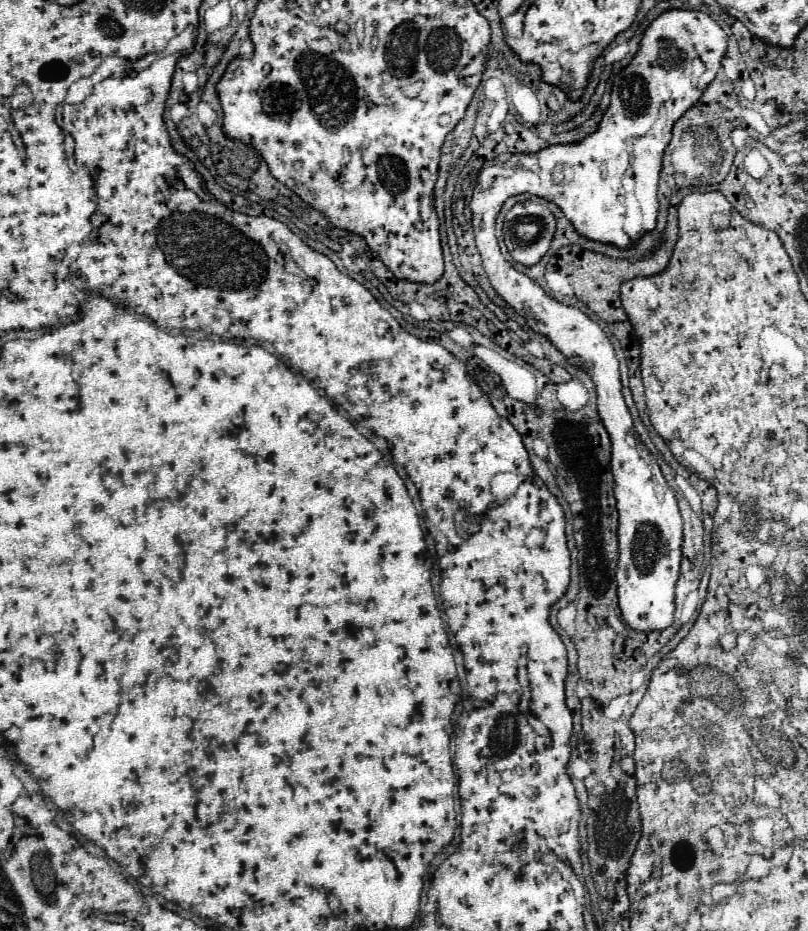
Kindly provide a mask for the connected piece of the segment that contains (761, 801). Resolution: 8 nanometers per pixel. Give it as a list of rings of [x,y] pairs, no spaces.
[[[757,776],[755,780],[755,794],[753,794],[753,802],[757,806],[769,806],[769,808],[779,808],[781,806],[781,798],[775,792],[775,788],[771,788],[771,782],[765,782],[763,778]]]

